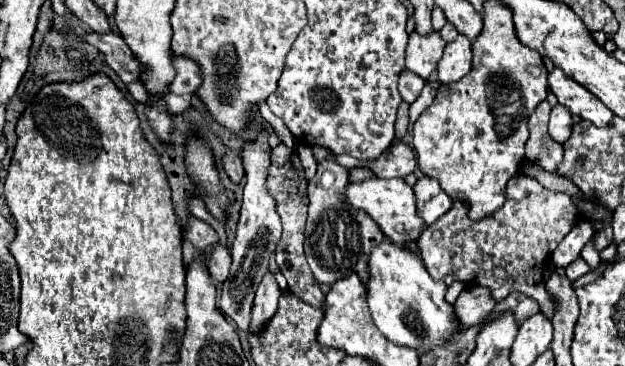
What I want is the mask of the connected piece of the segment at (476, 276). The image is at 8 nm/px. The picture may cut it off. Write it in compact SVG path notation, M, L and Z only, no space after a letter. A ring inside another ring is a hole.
M519 174L507 184L505 206L485 220L469 220L465 204L453 202L451 210L441 216L441 220L421 232L419 254L429 274L436 280L443 280L447 286L455 280L481 284L491 288L497 302L509 296L509 292L523 292L537 298L541 312L551 318L553 300L543 282L545 260L577 222L577 208L567 194L547 192L537 180Z

